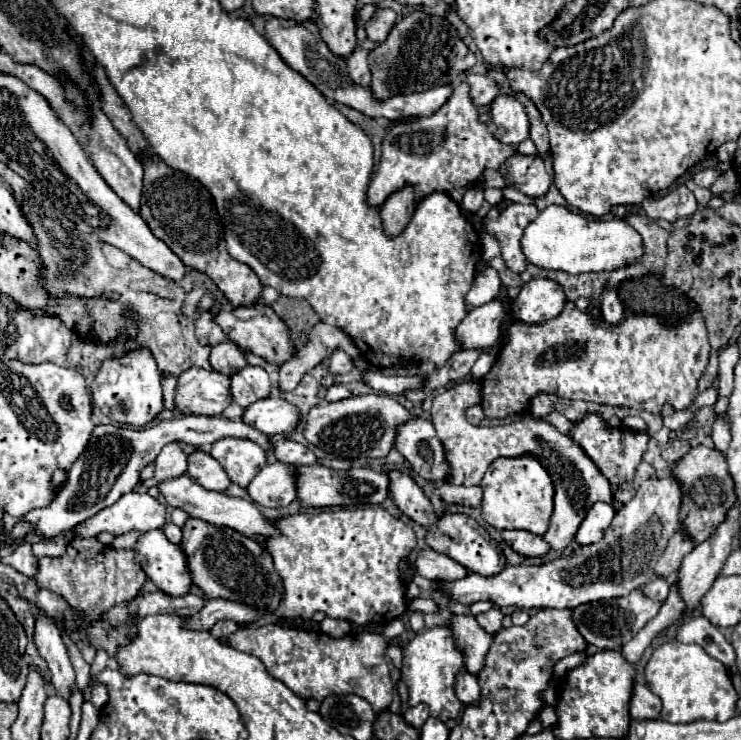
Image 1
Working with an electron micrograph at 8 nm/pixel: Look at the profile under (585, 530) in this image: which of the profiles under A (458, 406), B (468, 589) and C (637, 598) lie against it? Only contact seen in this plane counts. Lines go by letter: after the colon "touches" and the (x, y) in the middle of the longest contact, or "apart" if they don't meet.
A: touches (601, 500)
B: touches (603, 534)
C: apart

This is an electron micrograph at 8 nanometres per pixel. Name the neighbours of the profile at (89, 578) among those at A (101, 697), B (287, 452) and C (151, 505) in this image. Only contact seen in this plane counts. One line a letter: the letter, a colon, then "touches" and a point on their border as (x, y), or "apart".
A: apart
B: apart
C: touches (85, 537)

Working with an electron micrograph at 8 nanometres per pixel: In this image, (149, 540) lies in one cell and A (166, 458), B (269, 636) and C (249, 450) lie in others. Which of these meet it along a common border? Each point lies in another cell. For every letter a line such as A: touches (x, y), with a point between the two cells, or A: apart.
A: apart
B: apart
C: apart

